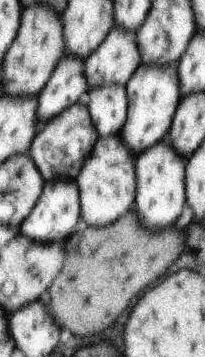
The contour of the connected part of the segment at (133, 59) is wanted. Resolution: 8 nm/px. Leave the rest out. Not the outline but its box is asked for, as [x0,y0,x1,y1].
[83,26,140,90]

